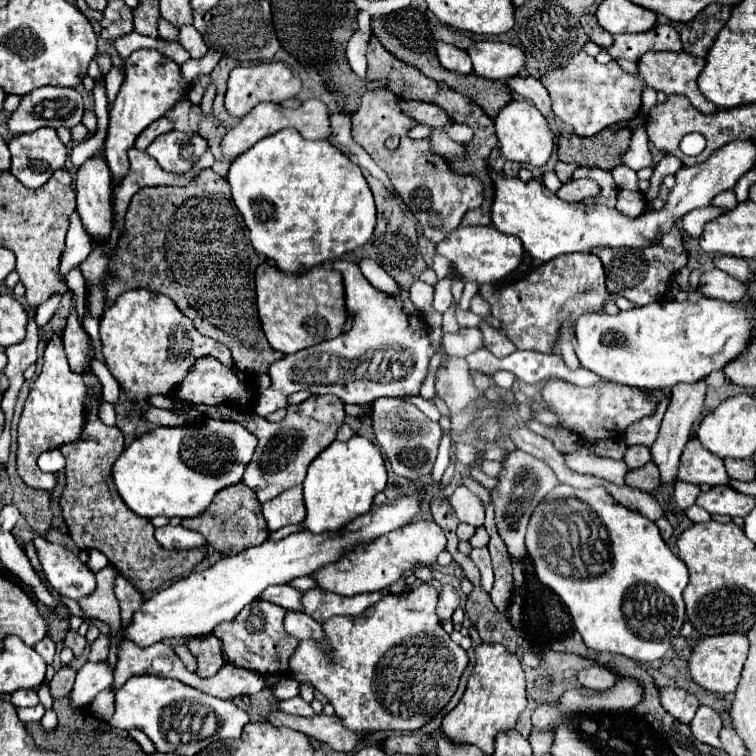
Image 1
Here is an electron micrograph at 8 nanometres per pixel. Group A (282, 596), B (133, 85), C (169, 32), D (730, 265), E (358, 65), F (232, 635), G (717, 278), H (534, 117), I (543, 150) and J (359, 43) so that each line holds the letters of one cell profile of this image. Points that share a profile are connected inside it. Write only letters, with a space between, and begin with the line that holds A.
A
B
C
D
E J
F
G
H I

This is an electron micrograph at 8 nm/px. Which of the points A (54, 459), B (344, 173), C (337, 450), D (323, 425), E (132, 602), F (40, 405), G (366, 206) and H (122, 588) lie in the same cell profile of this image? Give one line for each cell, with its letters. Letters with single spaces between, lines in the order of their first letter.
A
B G
C
D
E H
F

